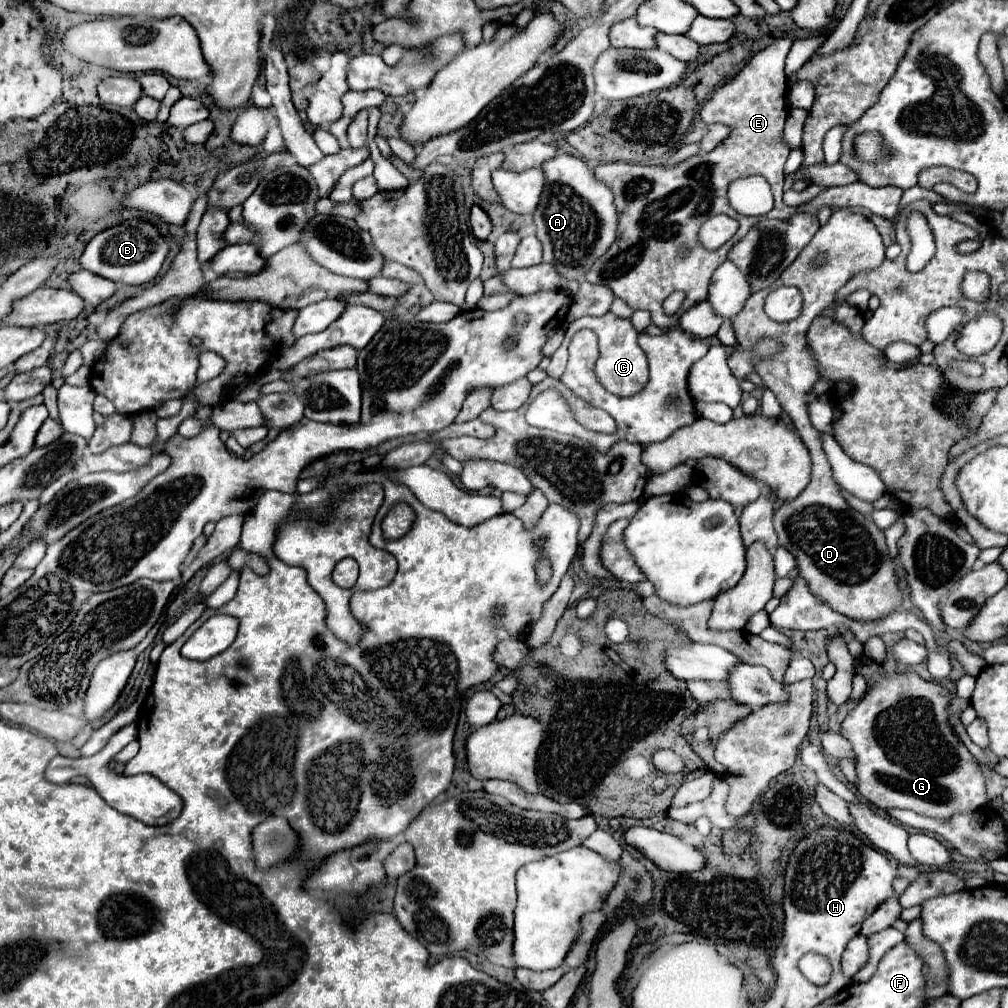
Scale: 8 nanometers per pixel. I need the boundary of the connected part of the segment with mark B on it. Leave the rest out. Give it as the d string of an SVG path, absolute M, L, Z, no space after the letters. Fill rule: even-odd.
M131 218L93 236L93 240L87 244L81 256L81 266L113 282L145 284L145 282L151 282L159 274L167 254L169 254L167 236L163 236L155 224L143 218Z

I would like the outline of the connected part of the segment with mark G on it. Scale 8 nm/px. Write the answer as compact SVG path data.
M869 658L855 660L854 668L856 674L865 676L869 690L841 722L841 736L847 738L857 752L859 794L883 810L897 806L935 818L951 818L953 814L975 812L983 806L987 802L987 792L981 766L959 740L947 718L947 706L951 704L953 694L937 682L923 680L915 672L881 674L881 666Z

